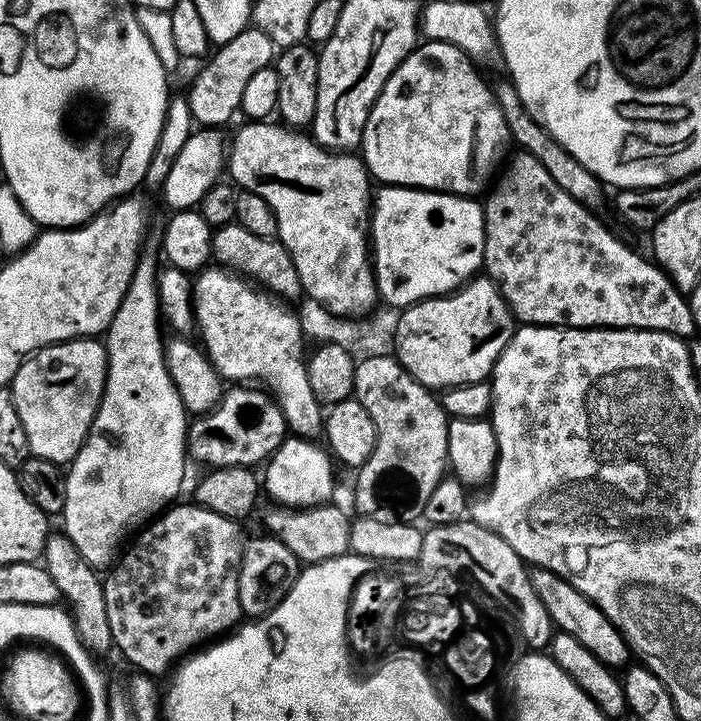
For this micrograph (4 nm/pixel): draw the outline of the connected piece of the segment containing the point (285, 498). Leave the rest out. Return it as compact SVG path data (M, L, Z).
M289 435L263 465L262 488L277 505L285 508L319 508L333 499L336 480L332 477L333 457L323 443Z

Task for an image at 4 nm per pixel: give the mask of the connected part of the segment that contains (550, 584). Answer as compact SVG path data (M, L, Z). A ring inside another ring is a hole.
M544 568L533 569L530 578L535 592L542 600L543 605L546 606L546 610L553 620L553 625L557 629L578 638L596 658L608 667L619 668L618 666L622 665L625 667L629 663L627 660L629 657L631 658L632 654L628 644L596 604L590 603L580 591L570 586L567 580L546 571Z

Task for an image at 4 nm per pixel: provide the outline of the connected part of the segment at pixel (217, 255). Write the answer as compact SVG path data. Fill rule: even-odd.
M235 222L217 227L212 233L212 254L217 265L231 270L255 282L261 289L292 302L301 295L298 270L279 239L267 240L258 234L250 234L241 224Z

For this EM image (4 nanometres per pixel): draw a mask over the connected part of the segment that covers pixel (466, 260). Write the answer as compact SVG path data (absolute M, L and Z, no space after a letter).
M384 186L370 204L370 255L381 301L403 310L433 296L446 296L481 271L484 209L464 194Z

